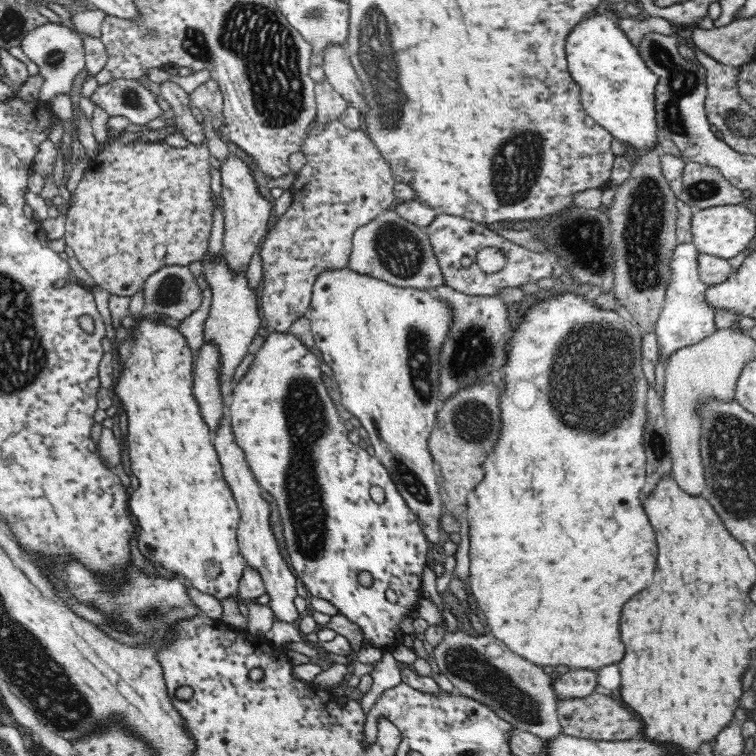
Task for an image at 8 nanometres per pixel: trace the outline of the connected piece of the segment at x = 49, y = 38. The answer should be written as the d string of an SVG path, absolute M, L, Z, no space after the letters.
M48 22L30 30L20 46L22 52L39 66L39 73L44 76L44 83L39 90L39 99L49 101L56 94L69 94L72 80L82 72L85 66L85 54L80 32L68 23L56 24Z

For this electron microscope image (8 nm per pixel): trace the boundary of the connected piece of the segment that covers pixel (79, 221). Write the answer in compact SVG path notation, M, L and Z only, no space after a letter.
M204 138L200 144L190 143L186 148L176 148L168 143L135 143L122 145L122 142L115 140L105 146L97 155L89 161L85 172L79 183L73 187L74 202L69 206L65 222L65 240L68 248L72 248L76 260L86 269L96 285L108 290L110 294L131 297L140 290L154 272L166 266L186 266L193 262L202 261L202 256L209 248L209 237L213 226L213 202L210 196L210 159L207 139Z

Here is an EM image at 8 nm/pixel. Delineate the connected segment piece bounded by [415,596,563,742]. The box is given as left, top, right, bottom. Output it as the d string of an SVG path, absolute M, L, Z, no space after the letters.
M421 596L416 602L415 614L424 618L428 626L439 625L443 628L444 635L434 646L432 656L439 671L448 677L458 694L486 704L502 721L506 720L516 729L542 737L546 742L560 738L563 731L557 716L557 695L553 688L555 674L546 673L542 666L512 652L490 632L473 634L468 612L464 614L466 618L461 619L462 624L450 630L438 607Z

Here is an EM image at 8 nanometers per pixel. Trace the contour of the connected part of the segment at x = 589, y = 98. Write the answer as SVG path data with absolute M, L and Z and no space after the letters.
M593 14L579 22L565 46L568 70L578 84L583 109L613 138L637 151L651 151L661 141L657 127L655 92L659 76L646 66L637 46L614 21Z

